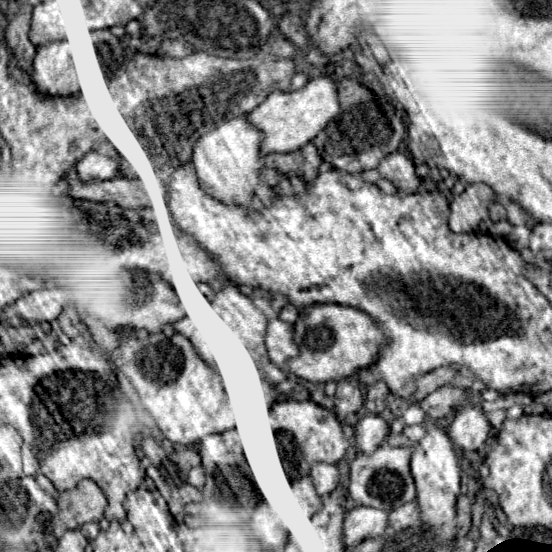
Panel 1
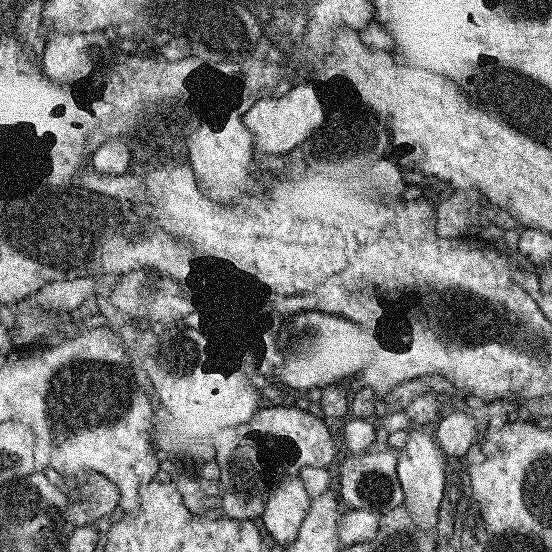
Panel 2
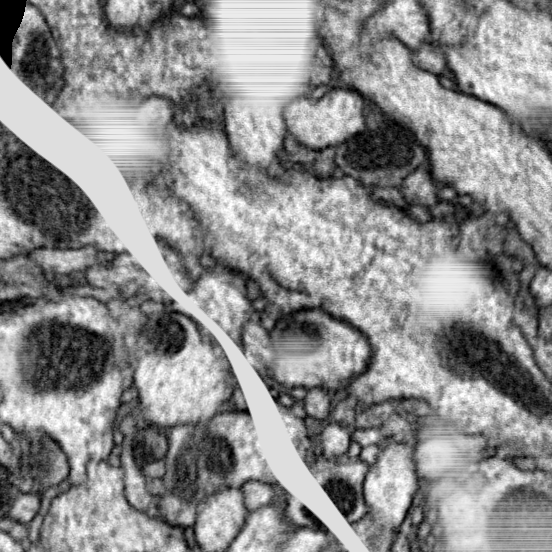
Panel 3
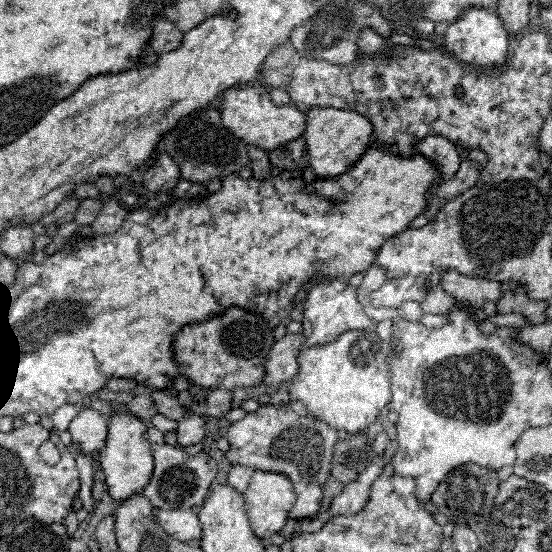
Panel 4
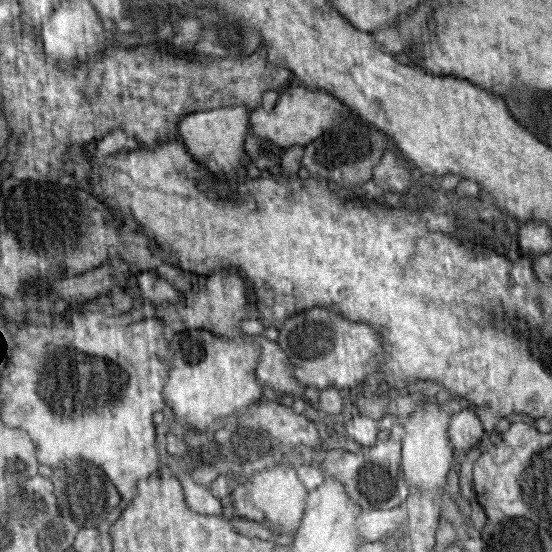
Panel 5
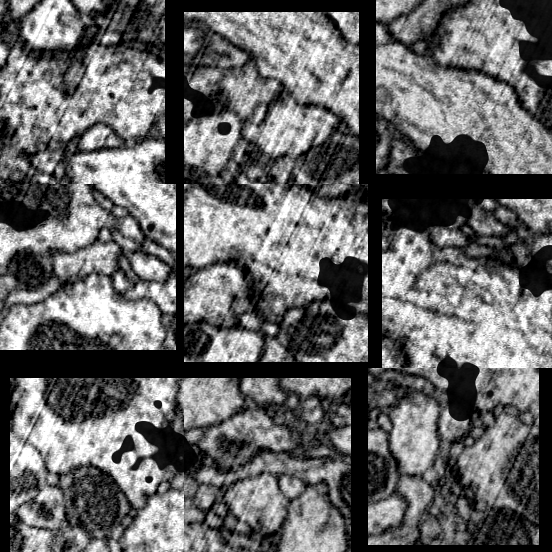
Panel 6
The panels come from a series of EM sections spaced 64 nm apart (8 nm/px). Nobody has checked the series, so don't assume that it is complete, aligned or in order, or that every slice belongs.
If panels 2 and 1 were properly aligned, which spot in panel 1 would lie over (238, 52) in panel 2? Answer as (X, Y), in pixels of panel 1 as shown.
(249, 47)

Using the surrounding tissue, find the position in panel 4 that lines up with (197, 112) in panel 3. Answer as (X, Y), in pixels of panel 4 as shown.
(396, 143)

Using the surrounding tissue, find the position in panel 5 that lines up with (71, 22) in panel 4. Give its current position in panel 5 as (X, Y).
(480, 22)

